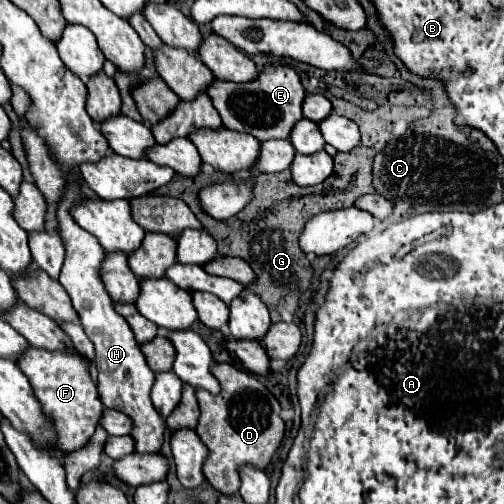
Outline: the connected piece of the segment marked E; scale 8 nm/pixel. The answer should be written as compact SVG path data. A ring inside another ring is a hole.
M274 67L272 71L262 69L260 79L256 79L254 83L216 81L208 95L218 109L226 129L254 135L260 143L270 139L288 139L294 125L304 119L302 105L306 91L292 67Z

